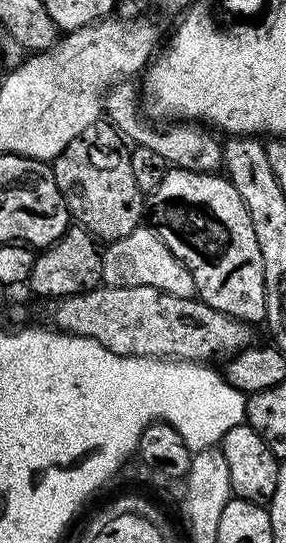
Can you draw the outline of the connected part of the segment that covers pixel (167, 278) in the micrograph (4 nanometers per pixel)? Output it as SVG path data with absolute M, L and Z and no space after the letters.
M140 227L124 239L116 239L105 246L102 254L102 279L112 287L156 287L161 293L194 297L192 275L160 239L152 227Z

